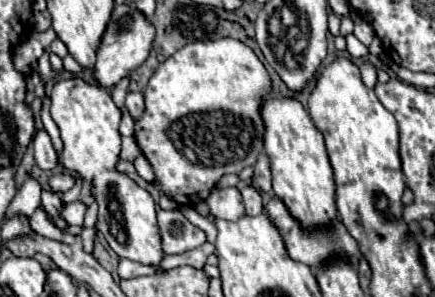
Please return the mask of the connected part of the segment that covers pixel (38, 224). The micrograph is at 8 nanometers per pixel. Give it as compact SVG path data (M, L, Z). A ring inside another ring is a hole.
M38 208L30 218L28 218L28 224L32 226L32 232L44 236L44 238L52 238L52 240L60 240L60 242L66 242L66 244L72 244L74 242L74 236L70 234L64 234L62 230L58 230L56 226L50 224L50 220L46 218L46 212L42 208Z

